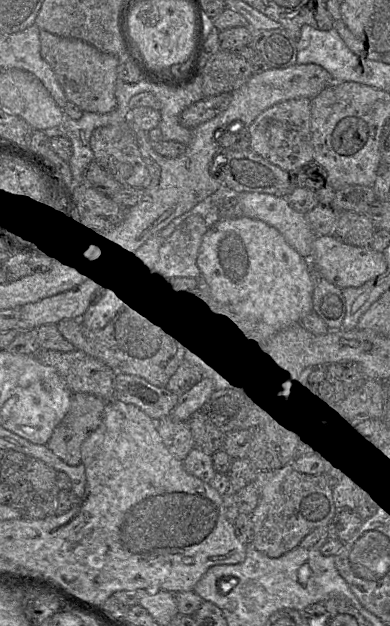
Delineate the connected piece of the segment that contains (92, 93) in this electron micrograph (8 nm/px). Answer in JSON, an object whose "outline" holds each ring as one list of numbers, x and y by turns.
{"outline":[[40,30,39,40,41,56,55,72,67,101,82,111,100,114,109,113,117,107,118,56,102,52,83,40,60,37,45,30]]}

